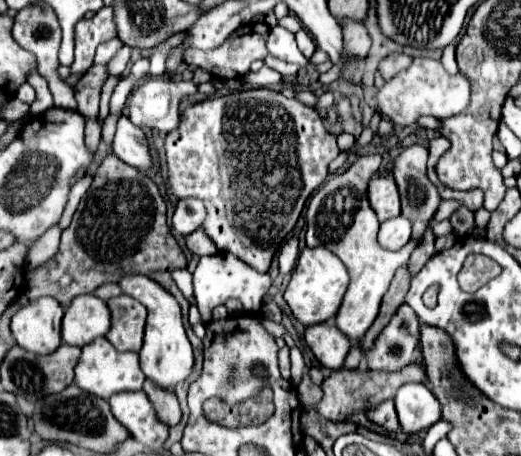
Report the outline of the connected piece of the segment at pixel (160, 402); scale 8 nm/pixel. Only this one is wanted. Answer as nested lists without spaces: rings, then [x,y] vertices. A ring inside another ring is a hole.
[[[150,379],[144,381],[144,393],[148,395],[148,399],[152,401],[158,417],[168,423],[168,425],[176,425],[182,417],[180,413],[180,405],[178,399],[174,395],[174,391],[158,391],[158,387],[154,387],[154,383],[150,383]]]

